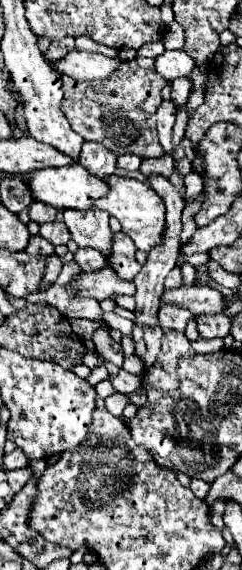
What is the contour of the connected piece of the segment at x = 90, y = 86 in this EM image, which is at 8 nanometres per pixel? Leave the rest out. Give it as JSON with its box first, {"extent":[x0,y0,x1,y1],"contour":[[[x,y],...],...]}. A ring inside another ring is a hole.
{"extent":[63,58,167,158],"contour":[[[135,58],[123,62],[121,68],[109,80],[79,82],[69,76],[63,76],[63,112],[71,128],[85,140],[95,140],[113,148],[113,154],[137,154],[145,158],[165,156],[163,146],[159,144],[155,128],[155,110],[161,104],[161,88],[167,86],[161,74],[155,70],[153,58]]]}

